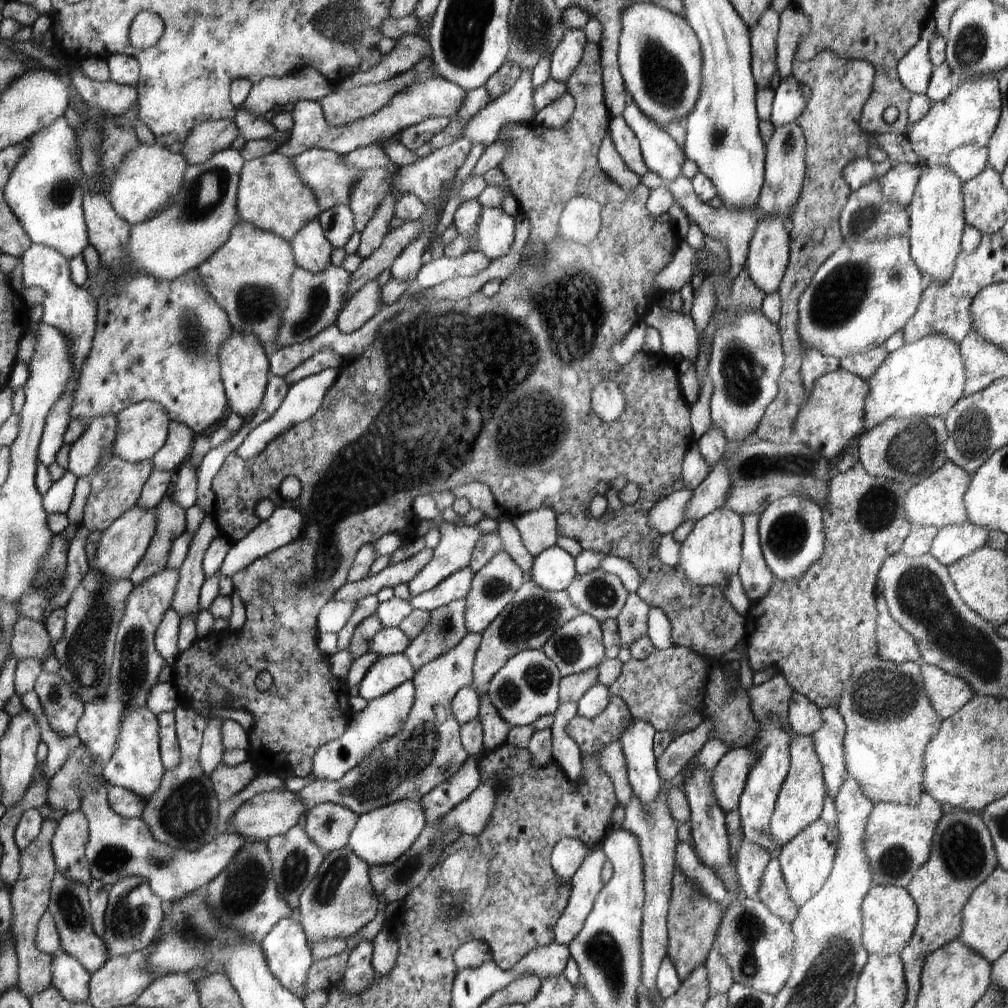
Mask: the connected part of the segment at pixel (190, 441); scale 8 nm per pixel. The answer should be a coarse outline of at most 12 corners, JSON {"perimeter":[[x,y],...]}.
{"perimeter":[[172,421],[171,438],[155,470],[172,472],[192,454],[196,432]]}

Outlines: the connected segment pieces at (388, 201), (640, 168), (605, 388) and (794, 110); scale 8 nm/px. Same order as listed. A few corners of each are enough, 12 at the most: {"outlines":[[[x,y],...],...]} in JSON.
{"outlines":[[[394,195],[385,197],[361,233],[363,260],[380,248],[395,218]],[[623,116],[611,118],[610,138],[626,167],[648,171],[635,133]],[[604,381],[591,396],[593,412],[614,423],[625,408],[623,391]],[[792,76],[774,91],[774,127],[797,121],[805,110],[801,86]]]}

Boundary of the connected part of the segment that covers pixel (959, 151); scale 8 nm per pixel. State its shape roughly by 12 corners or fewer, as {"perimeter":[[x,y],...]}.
{"perimeter":[[963,145],[946,166],[959,180],[976,179],[988,164],[988,148]]}

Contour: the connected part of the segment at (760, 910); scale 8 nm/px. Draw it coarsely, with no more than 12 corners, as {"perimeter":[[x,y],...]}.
{"perimeter":[[736,896],[715,946],[733,980],[776,996],[793,966],[791,924]]}

